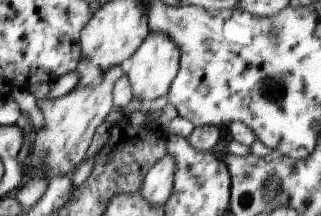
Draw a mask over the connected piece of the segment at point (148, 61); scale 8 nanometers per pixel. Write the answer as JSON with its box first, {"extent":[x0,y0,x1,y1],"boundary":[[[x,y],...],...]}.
{"extent":[126,32,180,105],"boundary":[[[149,32],[136,53],[128,60],[126,73],[132,86],[132,95],[143,105],[158,97],[169,95],[170,85],[179,70],[180,49],[166,33]]]}

